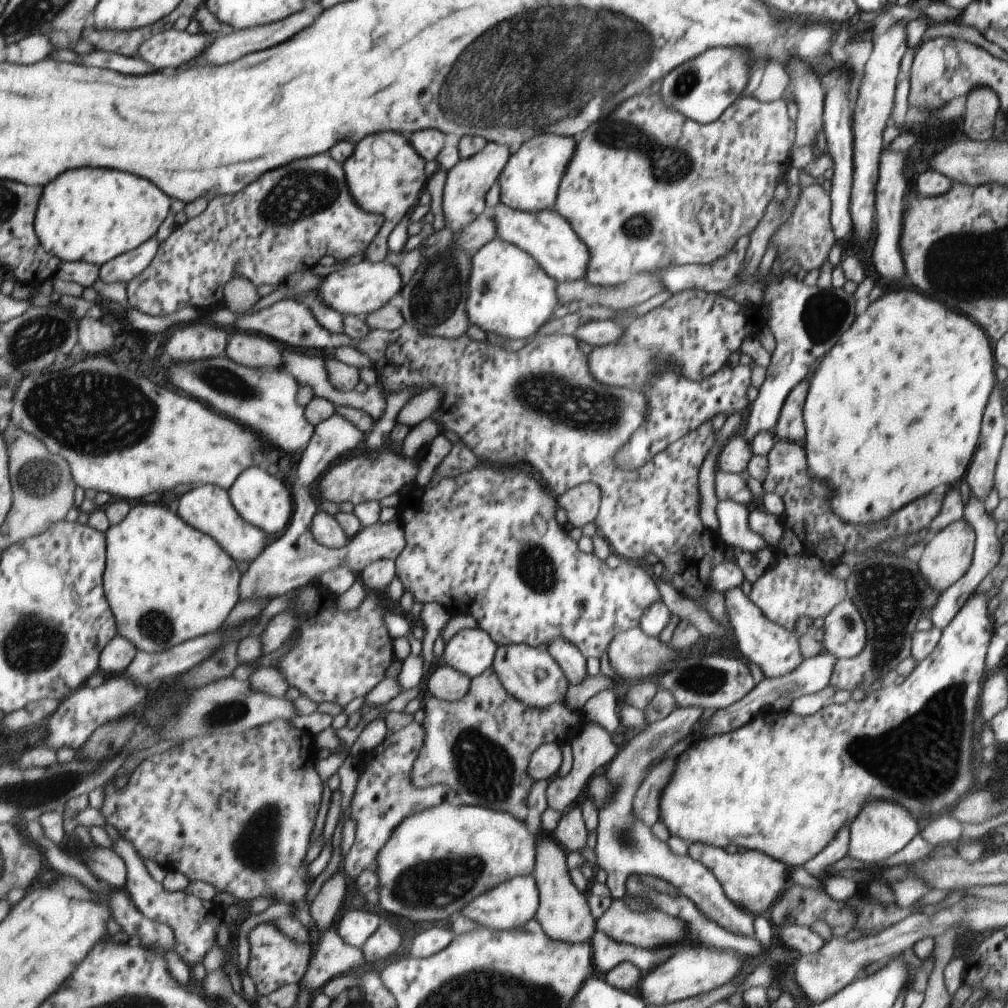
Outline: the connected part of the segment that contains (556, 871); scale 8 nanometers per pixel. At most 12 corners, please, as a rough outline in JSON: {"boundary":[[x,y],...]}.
{"boundary":[[551,838],[537,842],[529,872],[534,919],[551,940],[587,942],[595,930]]}

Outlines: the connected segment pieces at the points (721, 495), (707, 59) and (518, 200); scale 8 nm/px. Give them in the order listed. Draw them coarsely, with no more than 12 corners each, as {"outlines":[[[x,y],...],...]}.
{"outlines":[[[714,470],[718,500],[749,506],[747,475]],[[711,48],[655,89],[699,124],[717,120],[747,82],[747,52]],[[539,133],[499,172],[499,202],[554,206],[575,138]]]}

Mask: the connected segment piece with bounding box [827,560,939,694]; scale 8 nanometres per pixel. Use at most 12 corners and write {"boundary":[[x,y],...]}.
{"boundary":[[915,563],[851,567],[846,598],[866,646],[827,684],[894,685],[911,634],[939,594]]}

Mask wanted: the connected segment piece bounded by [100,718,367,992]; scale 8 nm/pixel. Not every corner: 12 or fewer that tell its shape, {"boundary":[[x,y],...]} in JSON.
{"boundary":[[277,719],[193,738],[107,783],[143,858],[291,904],[300,988],[363,971],[316,928],[303,864],[317,746]]}

